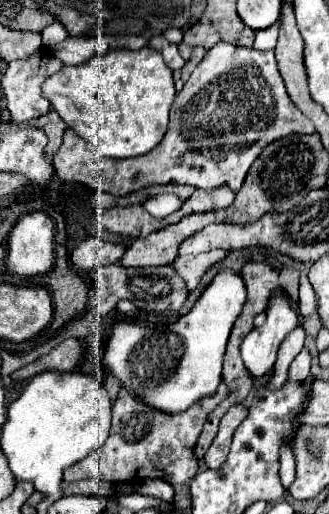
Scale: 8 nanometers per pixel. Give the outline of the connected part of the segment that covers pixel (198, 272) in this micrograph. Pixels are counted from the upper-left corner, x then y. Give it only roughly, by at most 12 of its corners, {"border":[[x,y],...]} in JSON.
{"border":[[225,250],[179,256],[171,266],[195,290],[205,270],[225,258]]}

